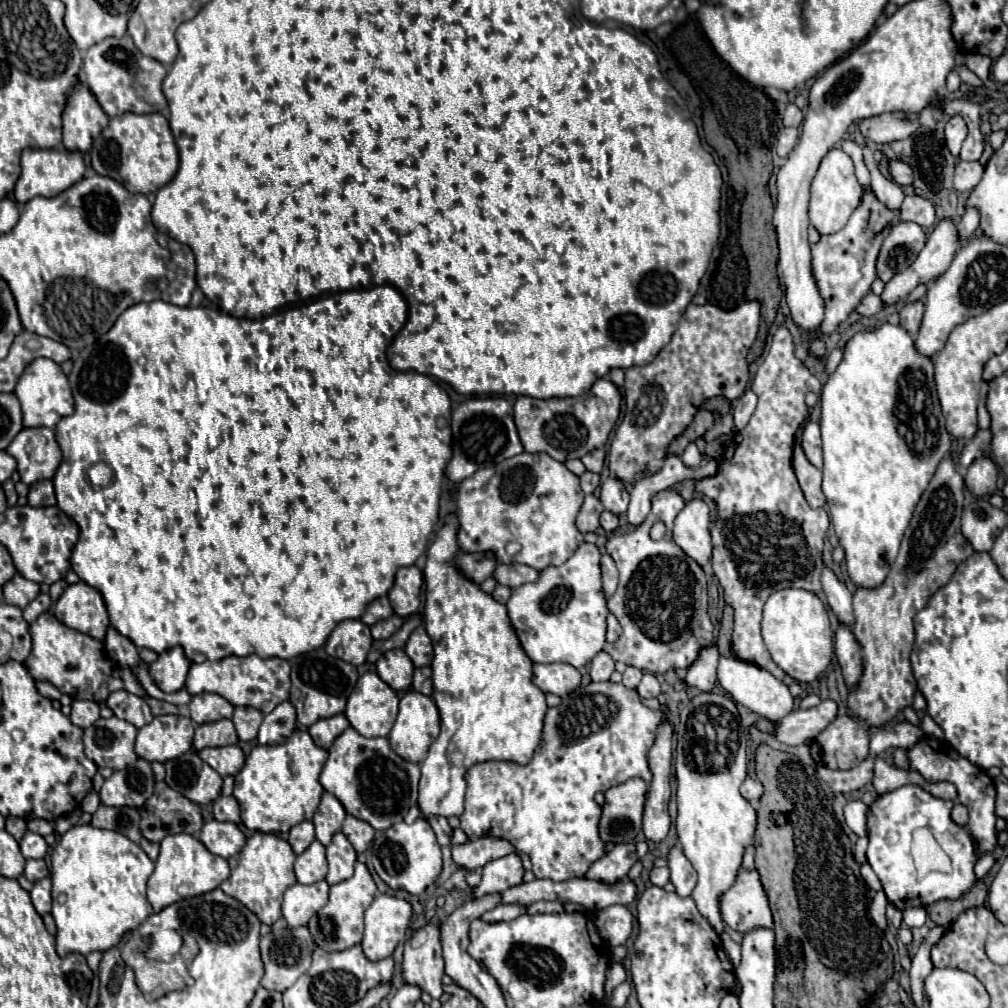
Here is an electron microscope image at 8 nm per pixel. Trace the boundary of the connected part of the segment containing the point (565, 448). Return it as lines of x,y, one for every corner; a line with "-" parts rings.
599,378
589,392
575,396
575,398
549,398
549,400
539,400
539,398
529,398
529,396
519,396
515,402
515,424
519,430
521,444
525,452
547,452
551,458
565,462
569,458
583,458
595,448
603,448
605,442
609,440
609,434
619,418
621,412
621,392
619,388
609,380
609,378

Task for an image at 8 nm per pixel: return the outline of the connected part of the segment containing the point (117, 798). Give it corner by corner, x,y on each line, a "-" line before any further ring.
137,760
135,764
127,766
125,770
113,772
111,778
105,780
103,788
99,790
101,804
105,806
133,806
141,808
145,800
153,794
153,772
149,762

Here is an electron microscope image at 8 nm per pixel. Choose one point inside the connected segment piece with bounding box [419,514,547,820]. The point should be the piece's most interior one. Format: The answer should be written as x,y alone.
490,710

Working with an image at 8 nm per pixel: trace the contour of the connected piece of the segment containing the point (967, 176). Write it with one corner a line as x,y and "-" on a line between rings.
959,160
955,166
955,190
969,192
977,186
983,176
983,166
979,162
963,162

